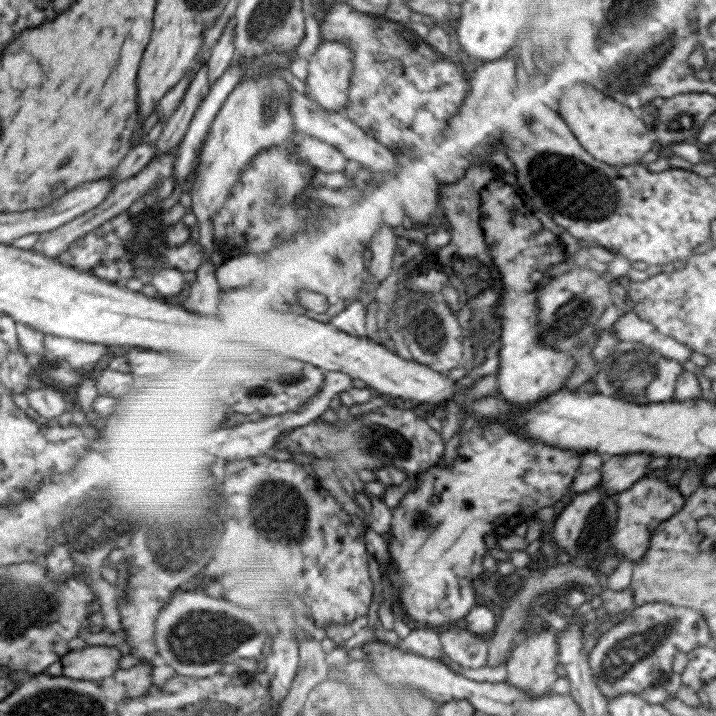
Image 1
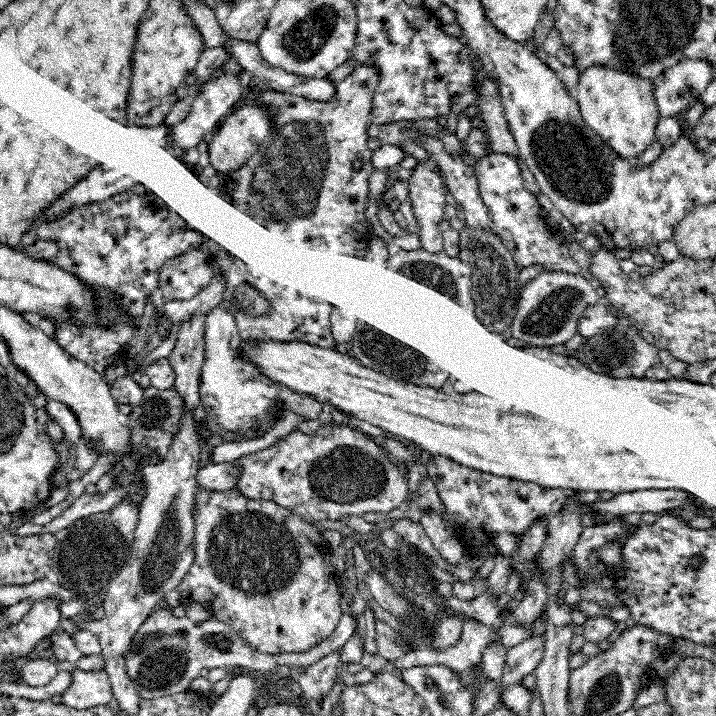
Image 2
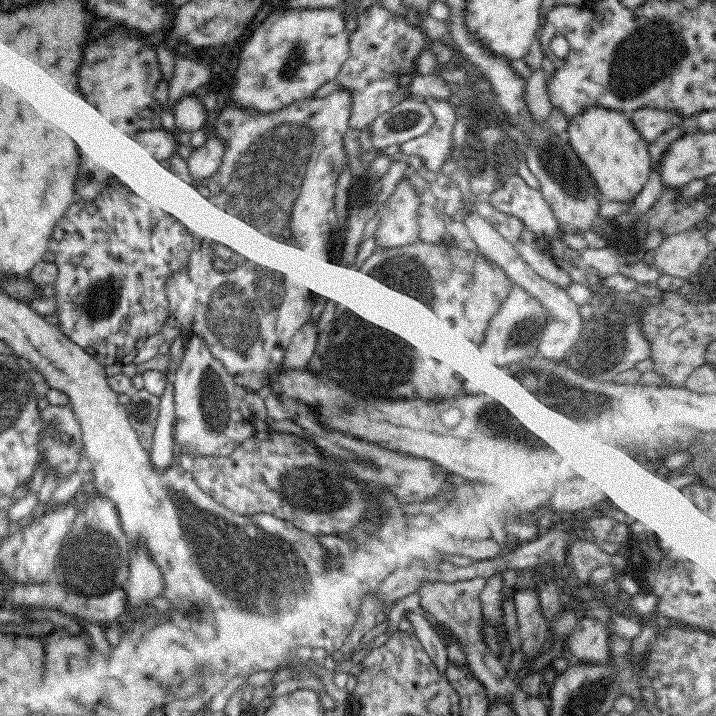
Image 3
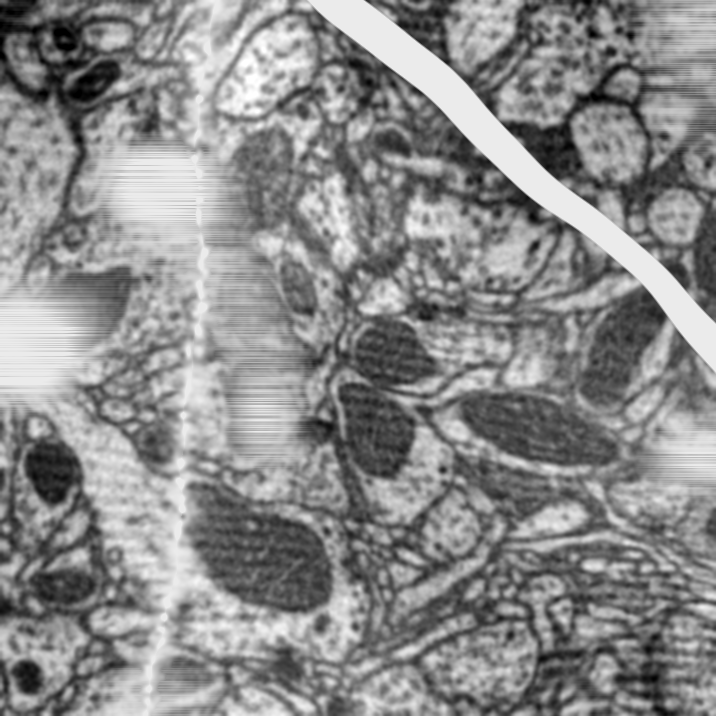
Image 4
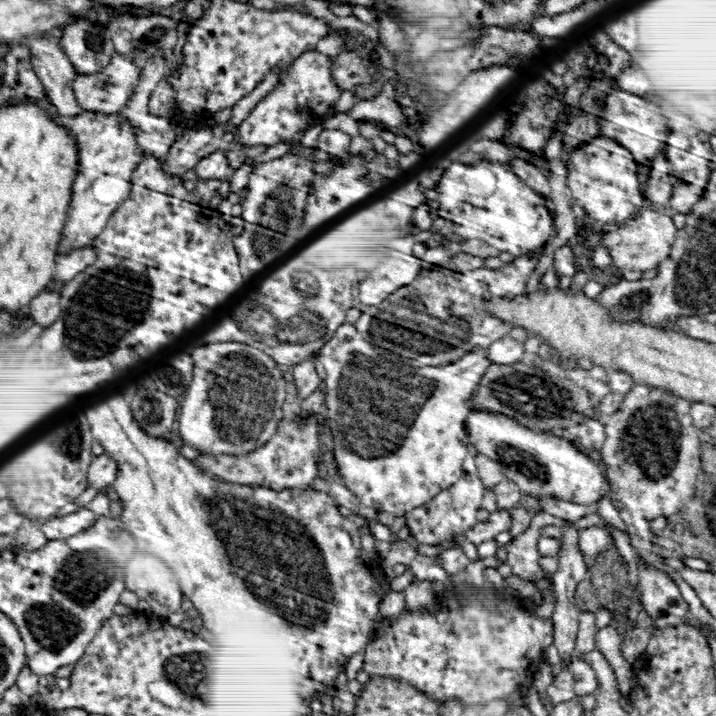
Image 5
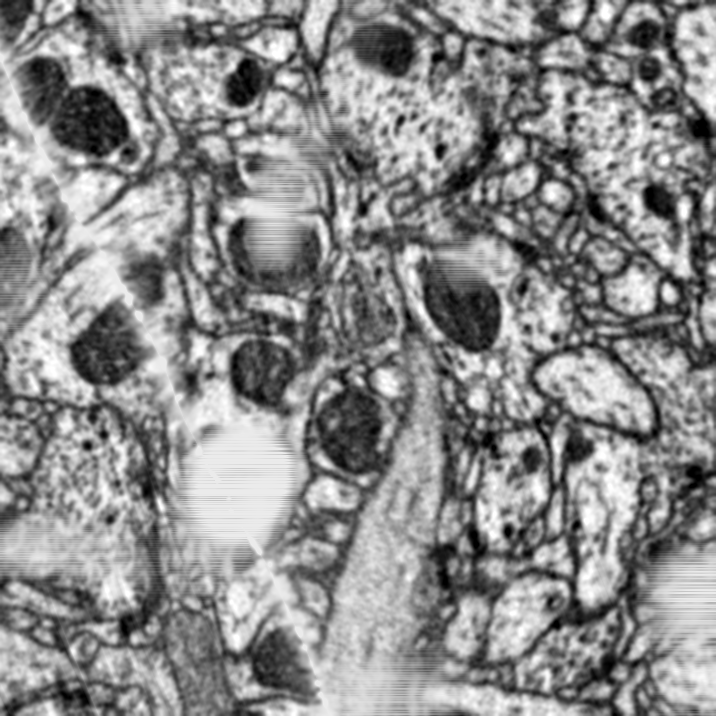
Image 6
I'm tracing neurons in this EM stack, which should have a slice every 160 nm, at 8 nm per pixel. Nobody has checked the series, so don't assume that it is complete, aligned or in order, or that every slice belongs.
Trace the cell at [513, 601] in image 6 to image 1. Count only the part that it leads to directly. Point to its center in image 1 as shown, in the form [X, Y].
[608, 131]

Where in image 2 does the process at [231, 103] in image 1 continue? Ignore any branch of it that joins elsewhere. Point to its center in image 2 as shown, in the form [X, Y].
[245, 128]

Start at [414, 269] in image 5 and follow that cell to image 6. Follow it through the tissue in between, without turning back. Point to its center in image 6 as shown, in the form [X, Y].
[388, 380]

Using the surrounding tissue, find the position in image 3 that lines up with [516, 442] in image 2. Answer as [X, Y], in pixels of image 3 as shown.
[513, 445]

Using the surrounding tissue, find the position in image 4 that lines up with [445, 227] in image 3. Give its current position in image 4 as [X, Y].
[430, 298]

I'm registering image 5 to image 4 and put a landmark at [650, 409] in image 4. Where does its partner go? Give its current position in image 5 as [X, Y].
[649, 369]

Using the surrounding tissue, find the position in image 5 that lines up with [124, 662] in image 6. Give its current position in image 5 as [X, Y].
[619, 634]

